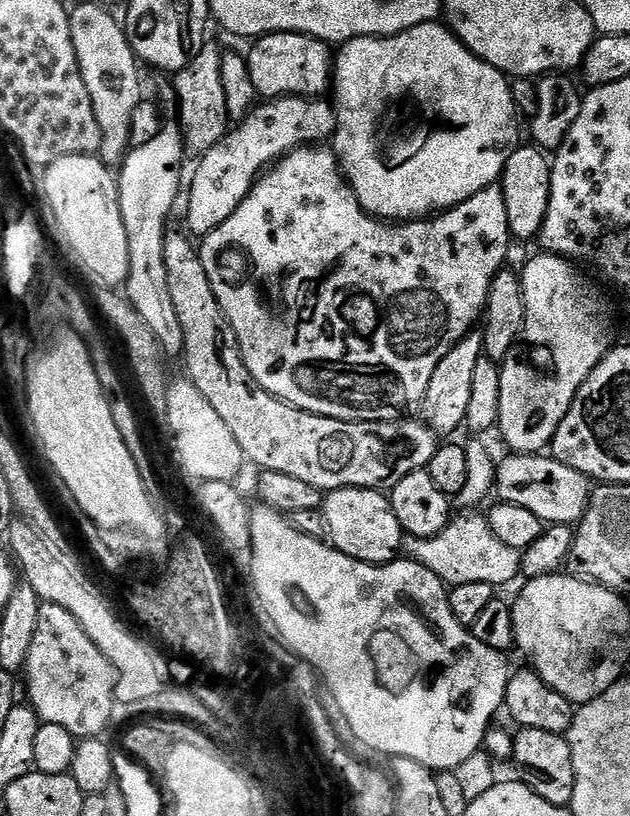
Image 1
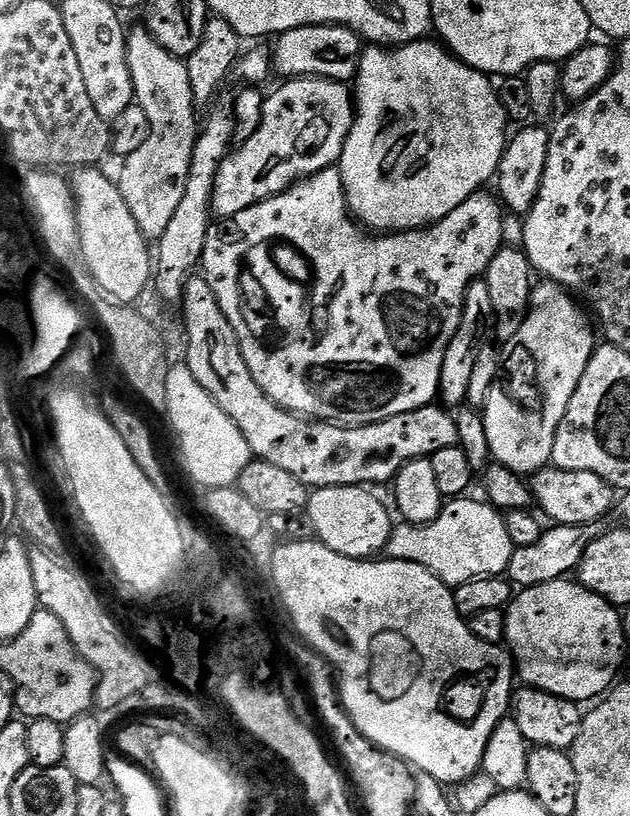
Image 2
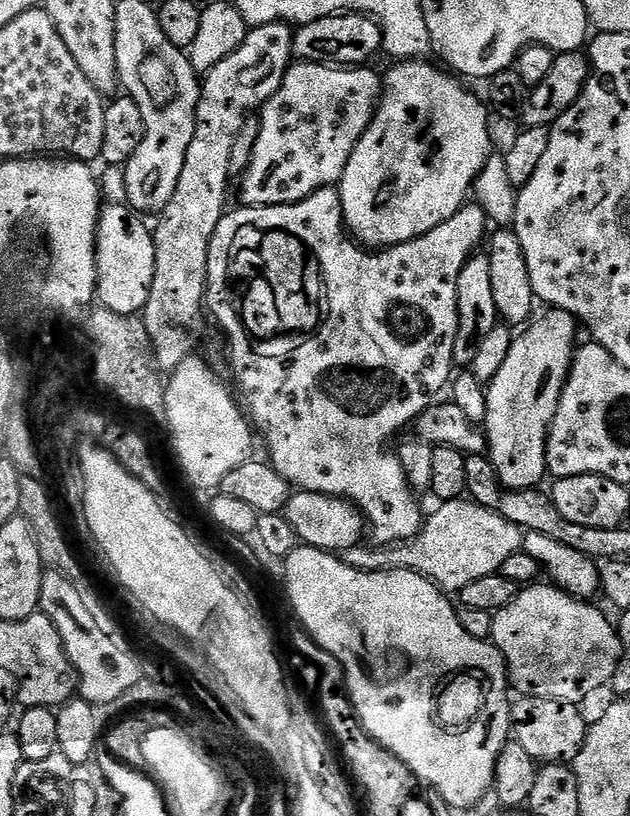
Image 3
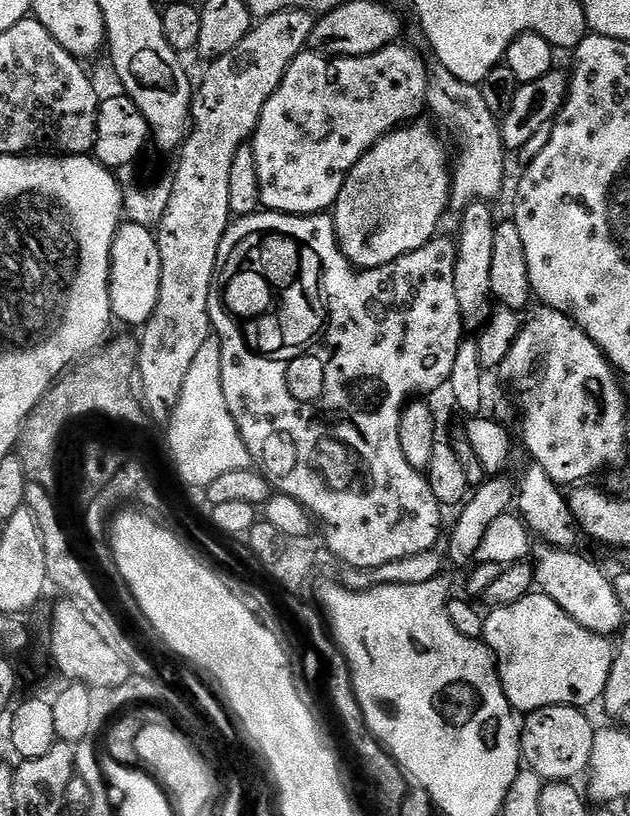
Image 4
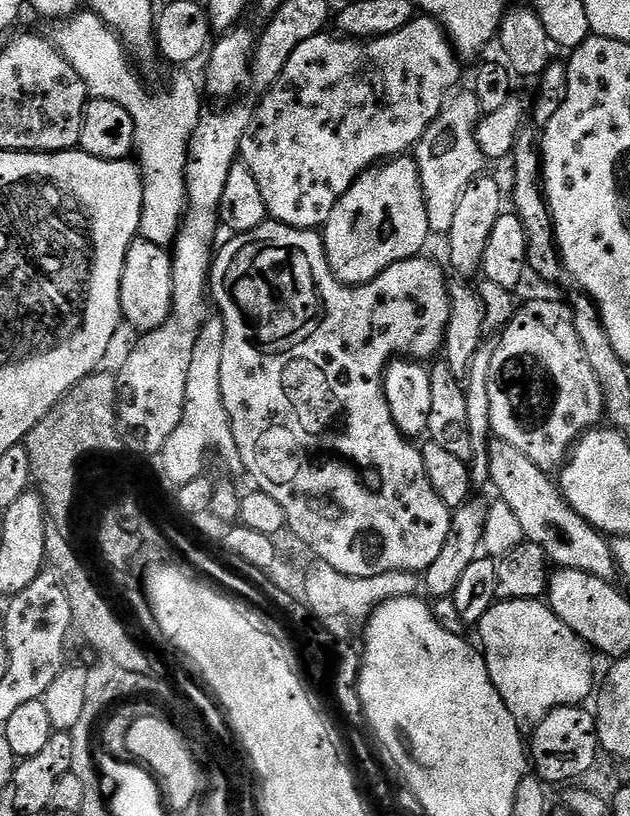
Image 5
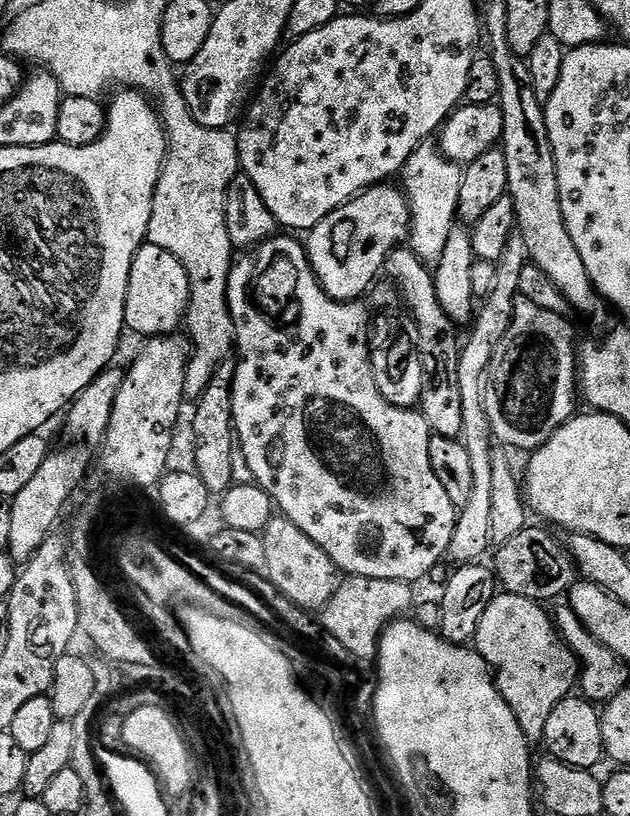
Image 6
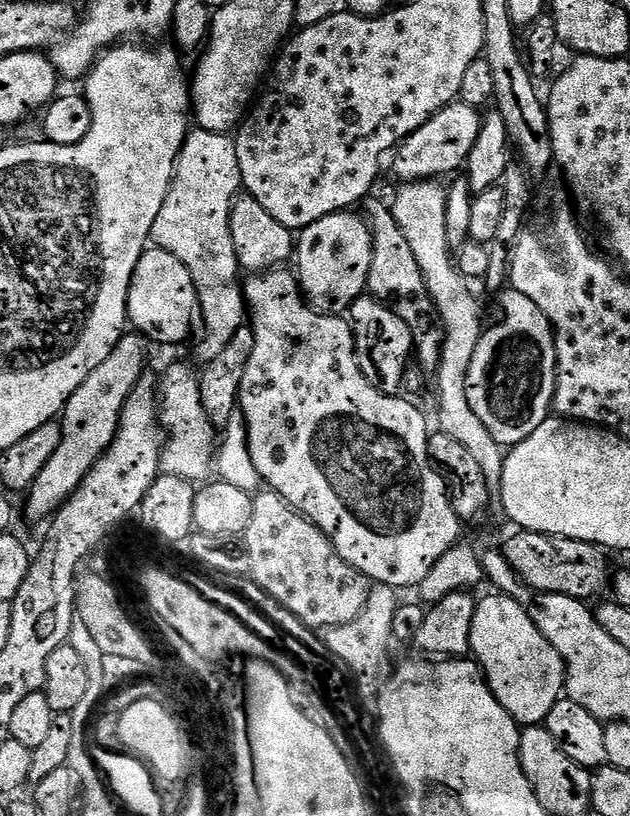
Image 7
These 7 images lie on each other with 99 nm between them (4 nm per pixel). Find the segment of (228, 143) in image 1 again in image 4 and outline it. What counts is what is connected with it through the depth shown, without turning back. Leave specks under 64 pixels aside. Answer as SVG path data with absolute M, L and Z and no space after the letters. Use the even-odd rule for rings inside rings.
M397 42L378 50L374 54L365 56L338 56L330 57L322 52L313 52L305 50L301 52L298 58L290 62L278 90L266 102L266 106L260 115L260 121L256 127L255 133L250 141L250 146L254 150L254 158L258 166L258 186L260 187L260 203L267 211L284 212L287 216L319 216L327 213L333 207L346 182L346 178L354 170L354 166L362 159L368 151L375 146L382 137L397 128L415 121L420 111L424 112L427 105L429 65L424 62L412 48L407 48L404 42Z

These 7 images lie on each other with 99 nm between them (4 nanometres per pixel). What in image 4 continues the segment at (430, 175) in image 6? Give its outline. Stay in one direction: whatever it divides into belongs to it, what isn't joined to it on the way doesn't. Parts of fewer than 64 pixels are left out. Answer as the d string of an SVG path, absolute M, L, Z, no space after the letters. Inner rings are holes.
M438 63L429 65L428 90L427 90L427 109L432 112L437 120L448 130L456 130L460 134L460 154L453 165L451 198L449 209L454 212L461 212L469 204L475 202L492 202L502 190L506 178L506 149L504 140L501 138L499 119L493 114L486 103L486 98L481 94L479 85L462 82L455 78L454 74L446 70Z

